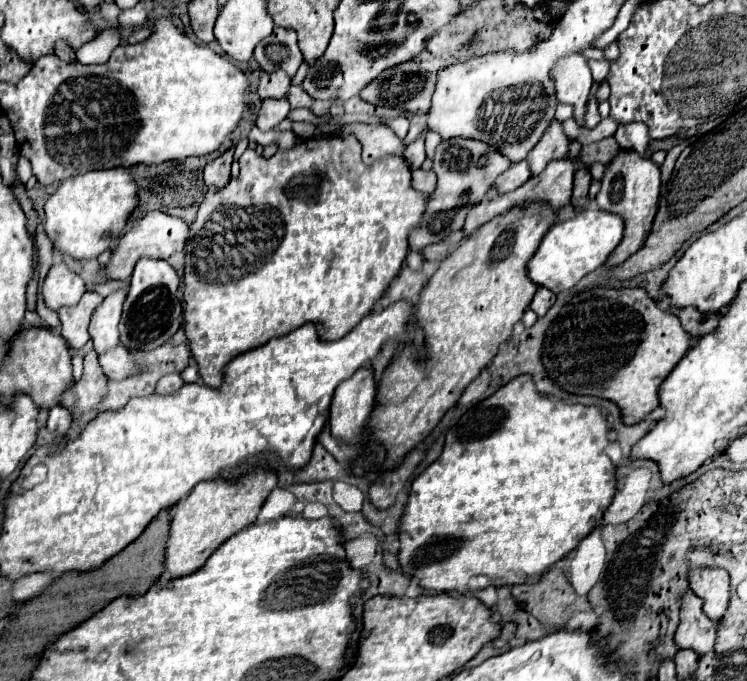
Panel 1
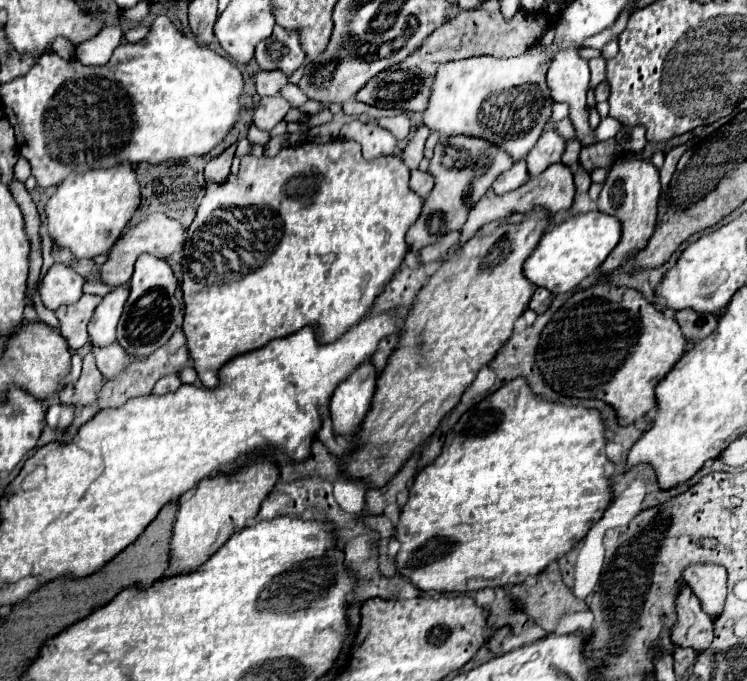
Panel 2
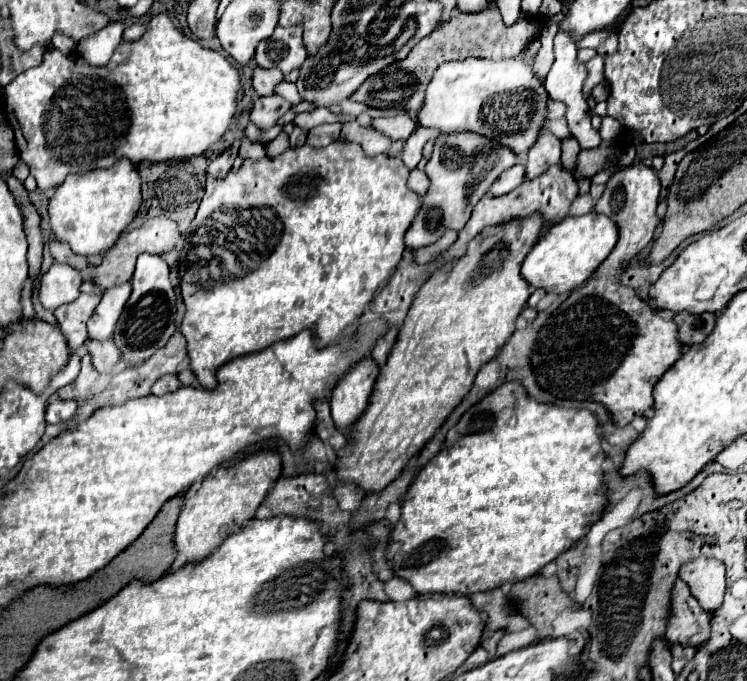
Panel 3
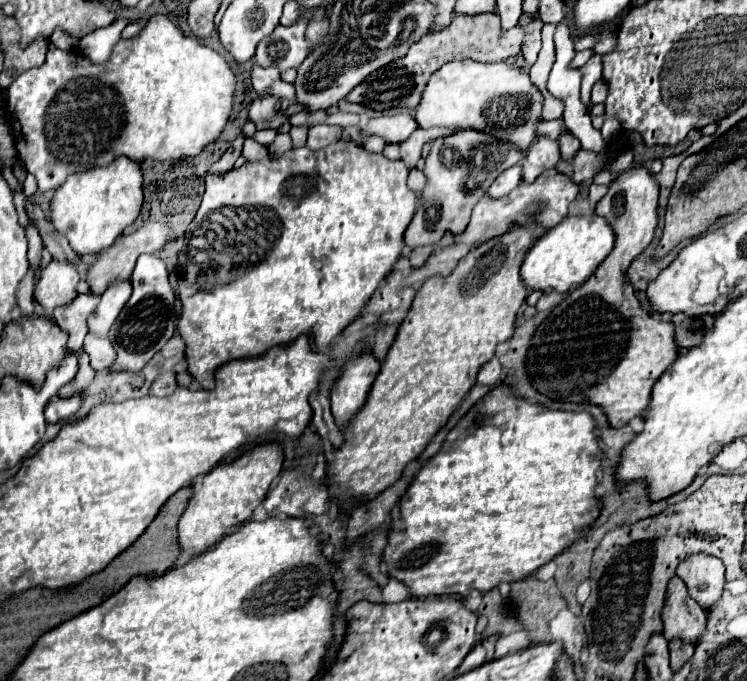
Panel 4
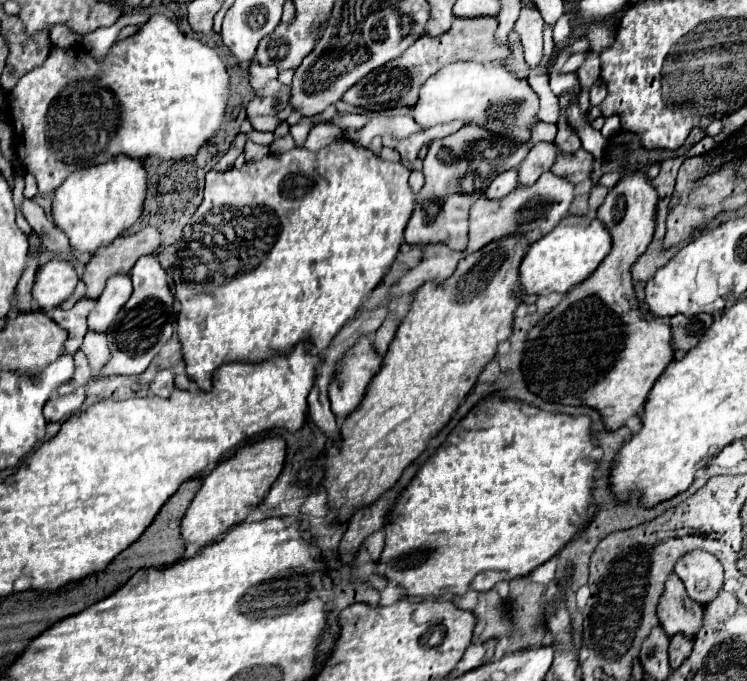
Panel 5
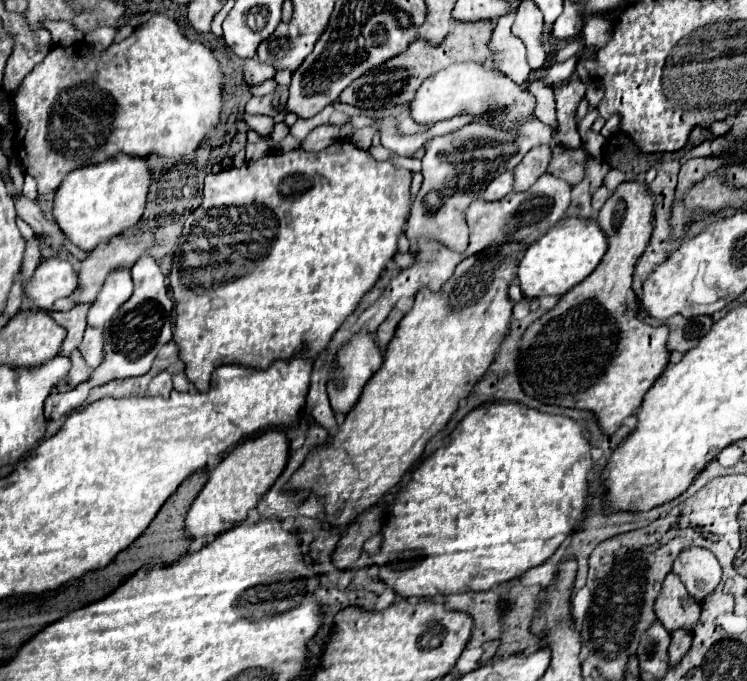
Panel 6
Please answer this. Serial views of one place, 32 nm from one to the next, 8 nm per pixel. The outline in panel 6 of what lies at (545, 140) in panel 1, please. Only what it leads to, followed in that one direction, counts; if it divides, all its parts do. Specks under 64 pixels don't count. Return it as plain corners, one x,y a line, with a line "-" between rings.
540,144
532,148
524,156
524,160
514,168
514,176
516,176
514,190
528,190
548,170
550,160
552,160
552,148
548,144

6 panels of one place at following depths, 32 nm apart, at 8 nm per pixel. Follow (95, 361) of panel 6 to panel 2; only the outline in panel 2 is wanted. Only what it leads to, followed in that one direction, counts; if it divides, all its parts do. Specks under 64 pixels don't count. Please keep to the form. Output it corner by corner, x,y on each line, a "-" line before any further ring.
118,344
106,348
92,348
92,352
96,354
96,364
106,378
116,378
130,366
130,356

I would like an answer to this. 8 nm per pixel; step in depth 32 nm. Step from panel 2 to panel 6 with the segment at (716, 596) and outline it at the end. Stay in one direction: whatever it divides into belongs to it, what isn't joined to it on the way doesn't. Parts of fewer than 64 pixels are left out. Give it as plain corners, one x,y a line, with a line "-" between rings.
688,548
674,562
674,574
680,576
688,594
702,602
714,594
722,580
722,568
716,556
704,548

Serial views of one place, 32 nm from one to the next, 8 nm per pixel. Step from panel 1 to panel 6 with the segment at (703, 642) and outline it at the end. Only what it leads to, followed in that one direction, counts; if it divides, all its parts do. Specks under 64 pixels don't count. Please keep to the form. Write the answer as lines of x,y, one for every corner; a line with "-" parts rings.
670,572
668,578
664,580
654,610
656,618
664,624
668,632
686,630
688,634
694,632
702,612
700,604
688,596
682,580
674,572

